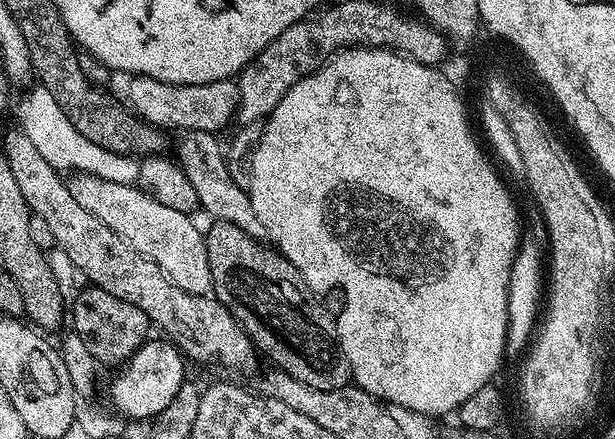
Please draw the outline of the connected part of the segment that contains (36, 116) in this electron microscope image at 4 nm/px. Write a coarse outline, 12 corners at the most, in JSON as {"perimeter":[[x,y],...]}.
{"perimeter":[[40,86],[21,131],[51,167],[136,185],[138,161],[87,142]]}

